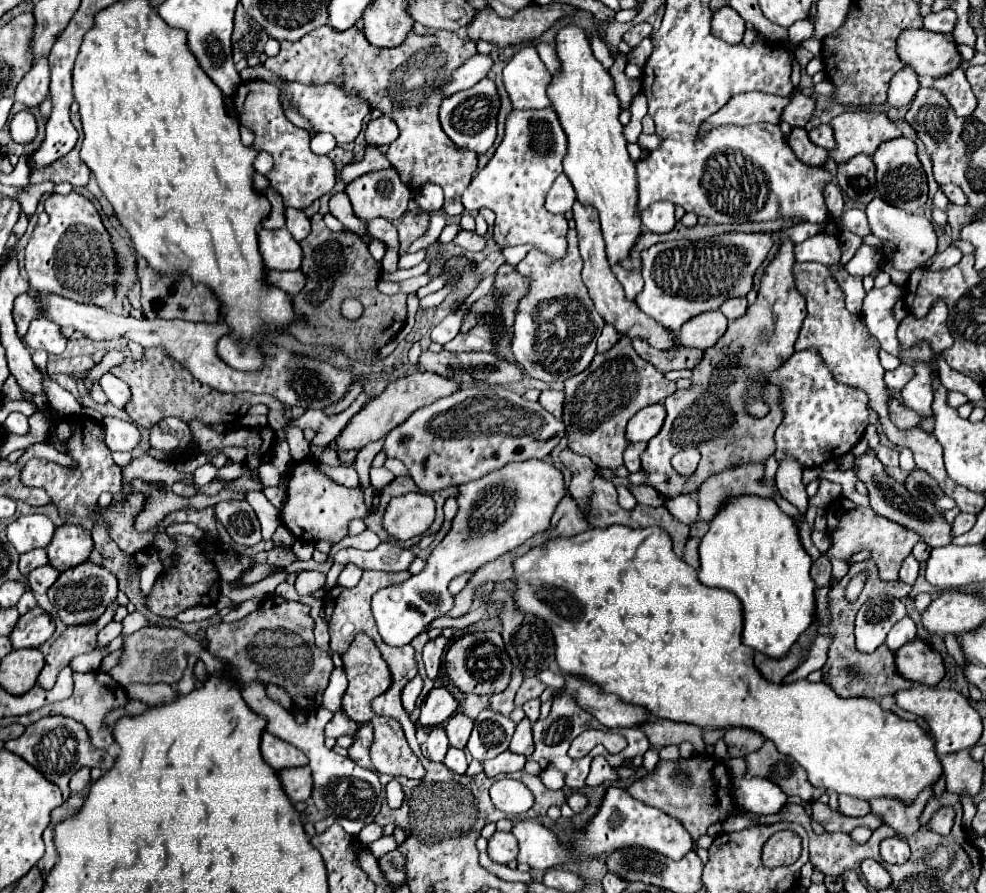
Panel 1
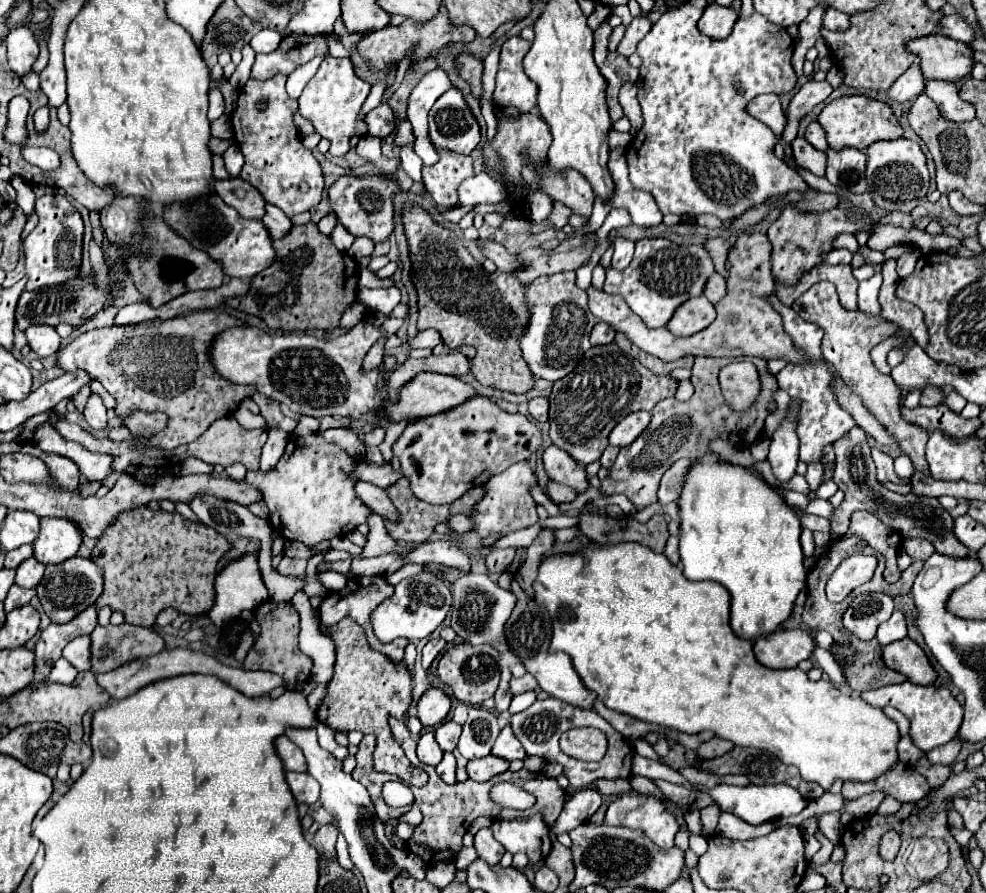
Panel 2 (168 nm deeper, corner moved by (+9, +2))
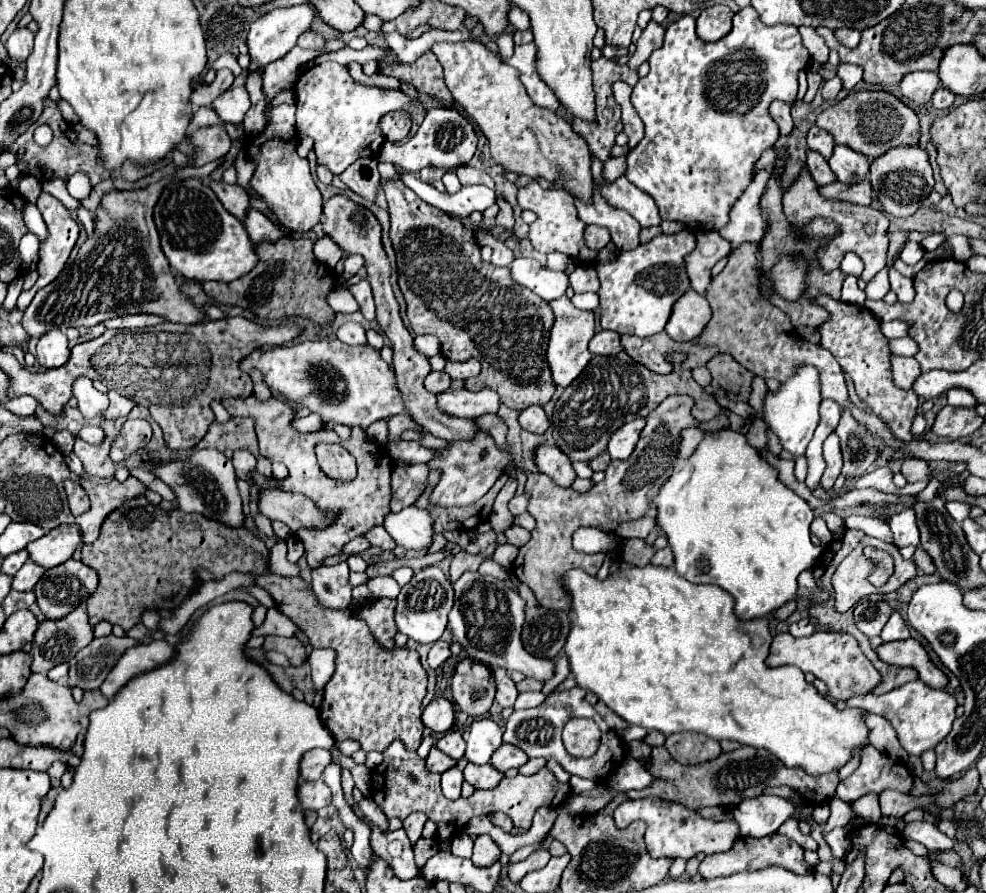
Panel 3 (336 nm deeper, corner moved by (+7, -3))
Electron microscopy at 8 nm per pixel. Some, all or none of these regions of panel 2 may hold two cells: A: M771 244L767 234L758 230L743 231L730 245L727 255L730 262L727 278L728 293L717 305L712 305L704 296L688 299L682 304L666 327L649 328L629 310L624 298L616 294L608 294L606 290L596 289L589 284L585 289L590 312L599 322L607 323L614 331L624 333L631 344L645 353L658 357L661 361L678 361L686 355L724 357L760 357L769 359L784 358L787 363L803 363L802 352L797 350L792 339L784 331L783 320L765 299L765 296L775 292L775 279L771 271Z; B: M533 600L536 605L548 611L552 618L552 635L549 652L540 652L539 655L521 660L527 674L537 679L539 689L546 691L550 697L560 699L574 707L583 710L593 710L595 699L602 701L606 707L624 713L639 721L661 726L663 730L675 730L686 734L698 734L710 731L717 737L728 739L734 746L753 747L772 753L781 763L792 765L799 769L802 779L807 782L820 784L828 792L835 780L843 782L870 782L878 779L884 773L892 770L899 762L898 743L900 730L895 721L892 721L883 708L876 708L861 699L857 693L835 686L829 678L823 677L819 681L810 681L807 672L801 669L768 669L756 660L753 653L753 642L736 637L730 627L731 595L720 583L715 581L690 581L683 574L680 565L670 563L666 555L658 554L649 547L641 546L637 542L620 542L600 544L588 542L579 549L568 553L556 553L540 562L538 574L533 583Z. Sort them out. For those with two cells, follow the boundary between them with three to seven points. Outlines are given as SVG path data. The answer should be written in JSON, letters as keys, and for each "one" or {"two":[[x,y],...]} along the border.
{"A":{"two":[[715,306],[716,315],[713,321],[698,332],[680,337],[672,333],[666,326]]},"B":{"two":[[549,652],[564,652],[569,657],[583,684],[597,697]]}}

